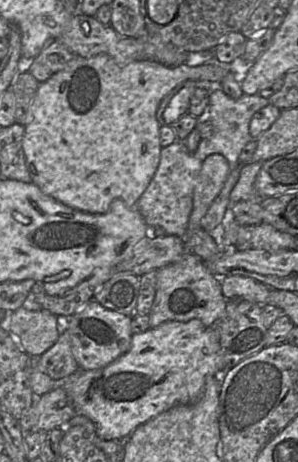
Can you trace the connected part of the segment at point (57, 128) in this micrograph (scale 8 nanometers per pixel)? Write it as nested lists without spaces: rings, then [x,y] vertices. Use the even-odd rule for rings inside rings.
[[[107,54],[75,56],[64,69],[39,84],[29,108],[22,147],[31,182],[62,204],[88,213],[106,213],[116,198],[122,199],[129,207],[136,207],[160,162],[161,125],[156,114],[163,98],[183,81],[221,82],[230,71],[241,74],[237,64],[208,63],[195,67],[182,64],[170,67],[155,60],[118,63]]]

